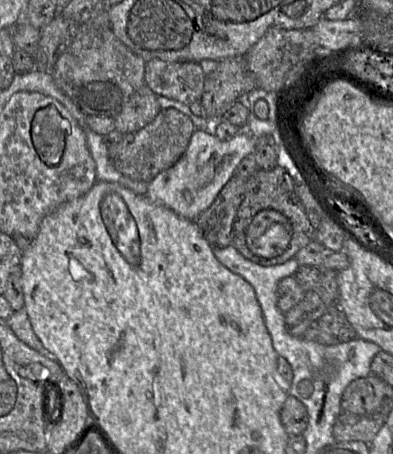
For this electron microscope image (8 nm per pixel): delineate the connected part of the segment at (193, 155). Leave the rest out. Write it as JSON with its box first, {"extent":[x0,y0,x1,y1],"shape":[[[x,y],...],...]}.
{"extent":[146,130,256,221],"shape":[[[195,130],[184,155],[171,168],[159,173],[149,182],[146,196],[154,203],[166,206],[183,218],[193,221],[211,206],[225,184],[235,175],[236,168],[241,160],[254,153],[255,147],[256,137],[252,135],[238,134],[229,141],[221,141],[214,135],[214,132]]]}

